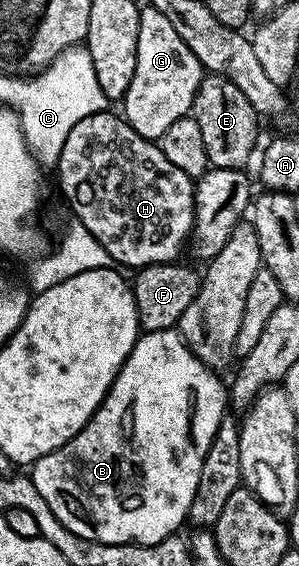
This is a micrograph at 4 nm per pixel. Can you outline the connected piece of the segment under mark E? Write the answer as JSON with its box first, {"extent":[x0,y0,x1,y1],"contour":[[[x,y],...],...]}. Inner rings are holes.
{"extent":[191,74,258,168],"contour":[[[205,74],[201,77],[201,85],[193,99],[191,115],[195,122],[199,122],[199,131],[203,134],[203,146],[207,146],[207,158],[210,165],[215,168],[240,168],[246,167],[249,155],[258,147],[257,111],[243,98],[243,90],[235,86],[222,76]],[[257,144],[257,145],[256,145]]]}

